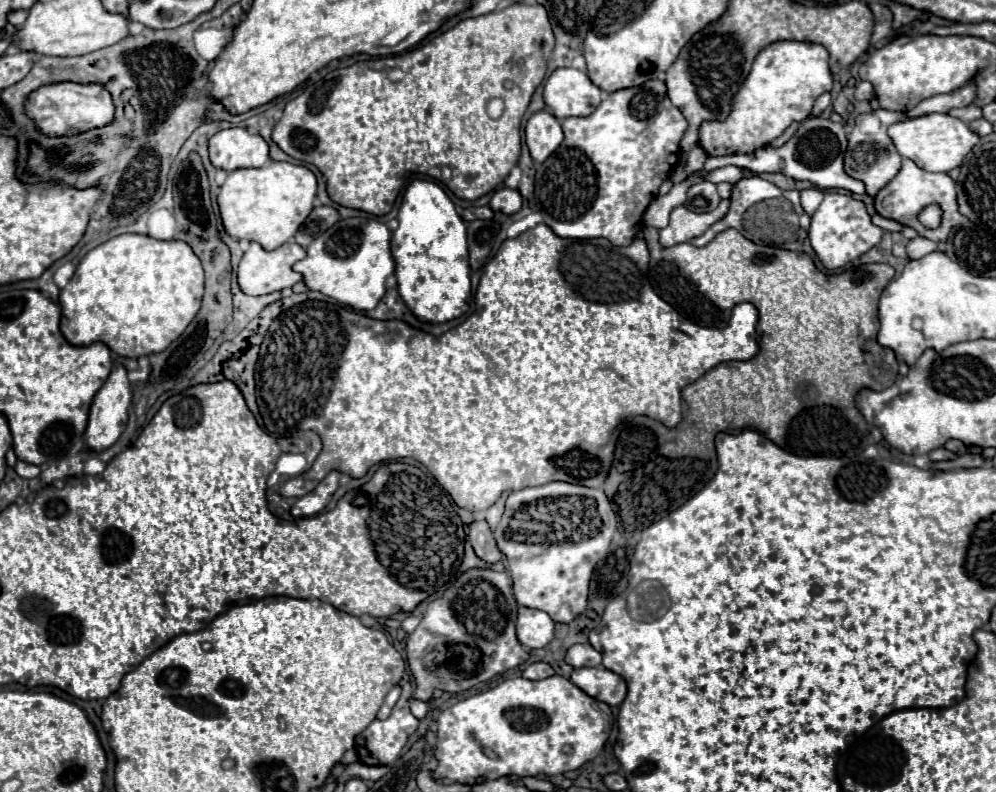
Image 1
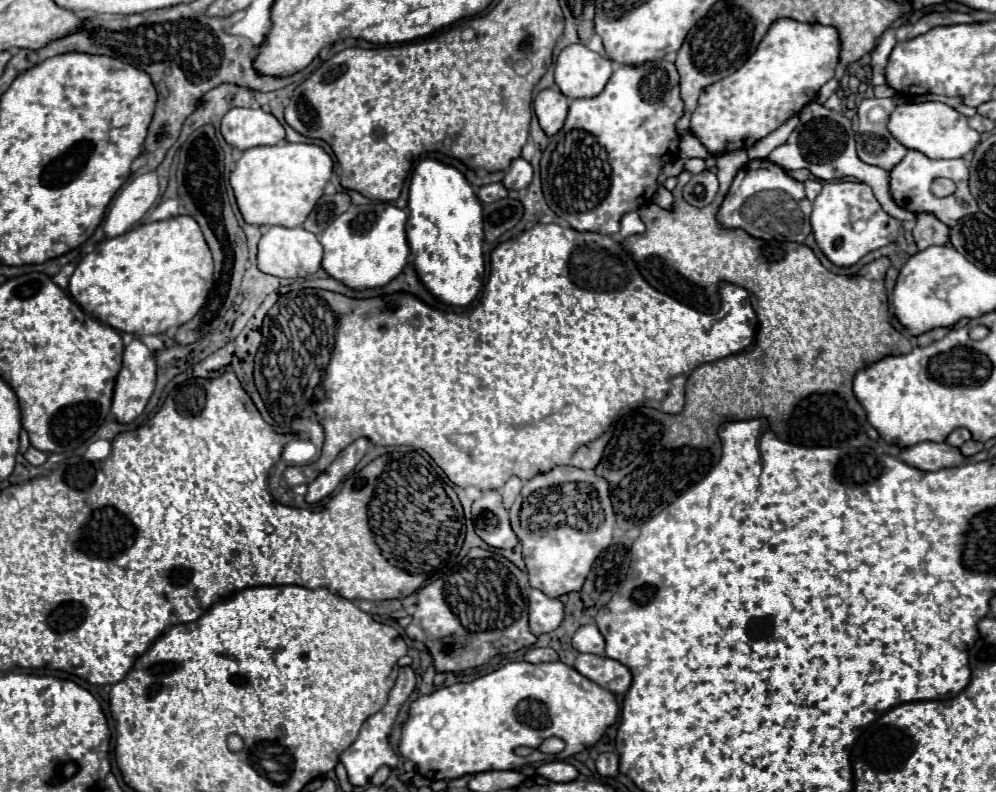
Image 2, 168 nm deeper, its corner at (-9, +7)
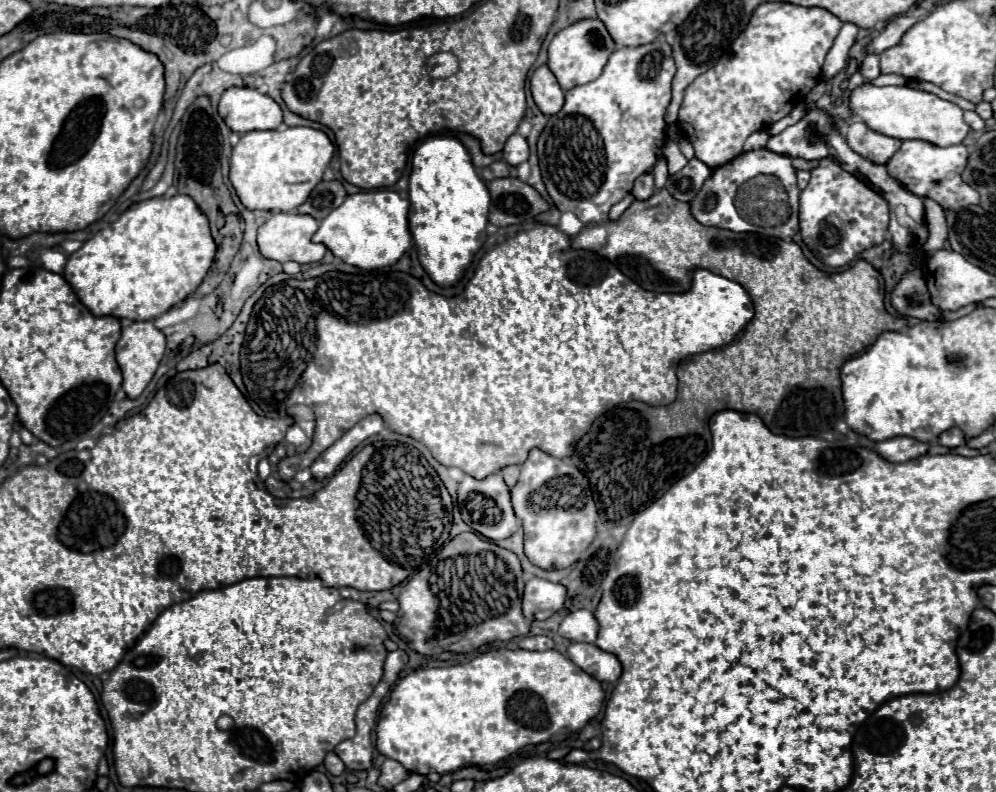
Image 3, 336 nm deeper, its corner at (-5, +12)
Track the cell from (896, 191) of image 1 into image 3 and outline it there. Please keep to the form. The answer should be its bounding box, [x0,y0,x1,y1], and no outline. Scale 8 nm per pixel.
[886,140,980,210]

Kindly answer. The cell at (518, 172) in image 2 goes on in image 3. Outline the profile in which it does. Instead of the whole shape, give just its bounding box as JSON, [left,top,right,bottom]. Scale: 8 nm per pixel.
[502,132,528,166]

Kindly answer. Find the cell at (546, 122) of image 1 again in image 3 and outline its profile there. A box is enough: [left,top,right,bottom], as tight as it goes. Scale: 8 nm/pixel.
[530,64,564,116]

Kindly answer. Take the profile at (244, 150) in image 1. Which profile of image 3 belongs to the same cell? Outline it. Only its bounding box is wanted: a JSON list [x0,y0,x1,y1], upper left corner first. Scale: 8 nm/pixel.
[218,86,282,134]

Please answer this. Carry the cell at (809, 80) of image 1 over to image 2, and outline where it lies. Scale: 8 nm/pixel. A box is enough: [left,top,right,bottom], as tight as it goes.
[690,19,840,155]

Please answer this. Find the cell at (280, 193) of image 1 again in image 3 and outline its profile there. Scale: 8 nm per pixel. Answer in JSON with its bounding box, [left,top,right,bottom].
[230,126,334,212]

